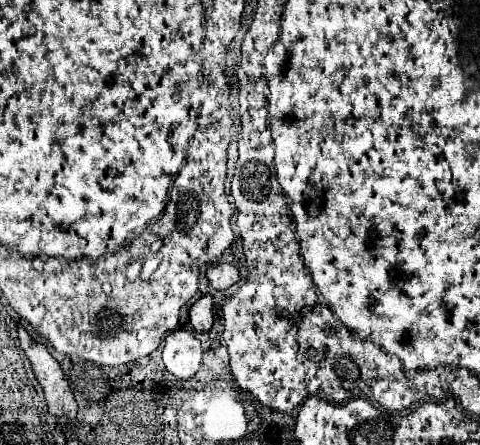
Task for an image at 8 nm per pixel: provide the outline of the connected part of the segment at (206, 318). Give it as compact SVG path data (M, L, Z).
M202 295L192 307L190 307L190 323L196 331L208 331L214 323L214 313L212 313L212 307L214 307L214 299L212 295Z

